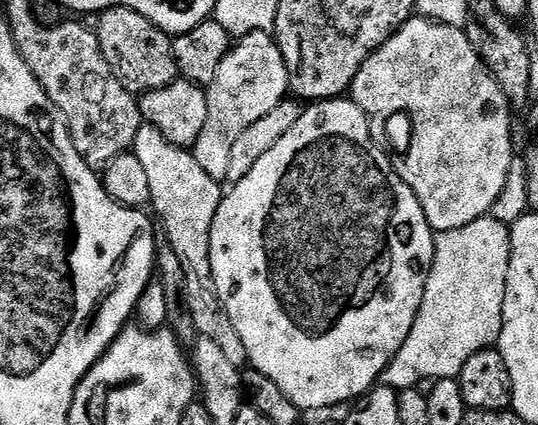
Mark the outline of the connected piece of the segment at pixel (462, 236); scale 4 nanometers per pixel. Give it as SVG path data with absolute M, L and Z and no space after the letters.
M487 215L462 229L435 234L434 261L418 317L403 348L381 375L381 384L399 392L415 390L423 379L457 378L474 354L495 346L504 324L511 228Z

